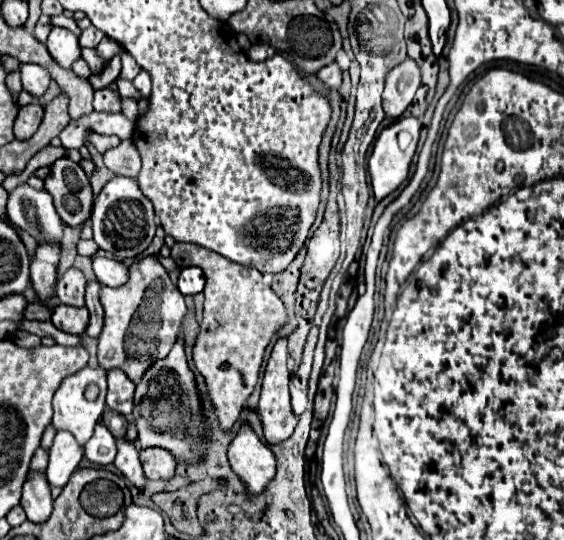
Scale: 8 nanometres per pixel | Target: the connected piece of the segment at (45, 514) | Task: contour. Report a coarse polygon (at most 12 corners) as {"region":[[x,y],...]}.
{"region":[[28,474],[20,506],[28,520],[42,524],[50,518],[52,498],[48,480]]}

